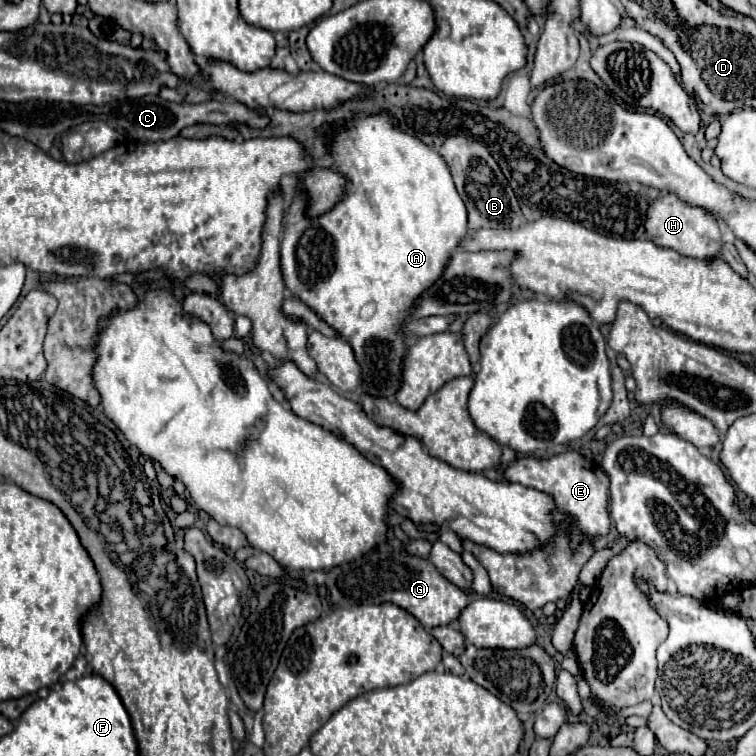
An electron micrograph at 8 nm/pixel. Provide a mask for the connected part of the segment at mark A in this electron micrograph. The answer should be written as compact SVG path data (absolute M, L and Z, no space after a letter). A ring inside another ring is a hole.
M385 112L375 114L375 116L367 116L367 118L359 118L359 120L355 120L355 124L351 128L345 128L343 132L333 132L331 154L335 158L335 170L349 178L347 196L331 212L327 212L327 214L323 214L319 218L305 218L307 196L305 196L303 190L297 190L297 196L295 196L291 208L289 208L289 214L287 214L285 234L283 234L283 242L281 242L283 280L285 280L287 290L297 300L307 304L321 320L325 320L335 332L339 332L339 336L343 336L349 342L349 346L353 348L355 360L357 360L357 364L361 368L361 388L363 388L363 392L369 394L369 396L375 396L375 398L393 400L393 396L399 392L399 388L403 384L403 356L407 352L407 338L401 336L401 328L403 328L405 322L411 320L413 308L417 306L417 300L421 300L421 292L425 292L425 288L433 286L435 280L441 278L441 272L445 272L453 250L459 248L459 244L467 236L467 210L465 210L465 204L463 204L461 196L455 190L455 184L451 180L451 174L449 174L449 168L447 168L445 160L441 160L441 156L433 148L429 148L427 144L421 144L421 140L401 132L393 124L393 120L389 120L389 116L385 116Z

